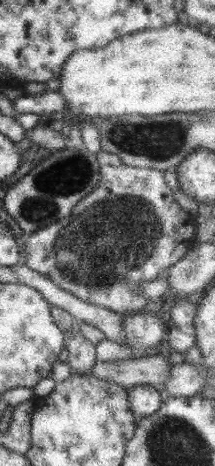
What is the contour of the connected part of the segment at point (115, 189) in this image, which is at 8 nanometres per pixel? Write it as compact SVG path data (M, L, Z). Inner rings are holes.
M103 149L96 156L100 166L97 187L74 204L69 215L25 236L20 242L22 264L83 301L130 315L148 301L129 291L130 285L155 280L161 271L185 257L195 242L195 219L177 206L173 192L163 181L163 171L127 166Z

